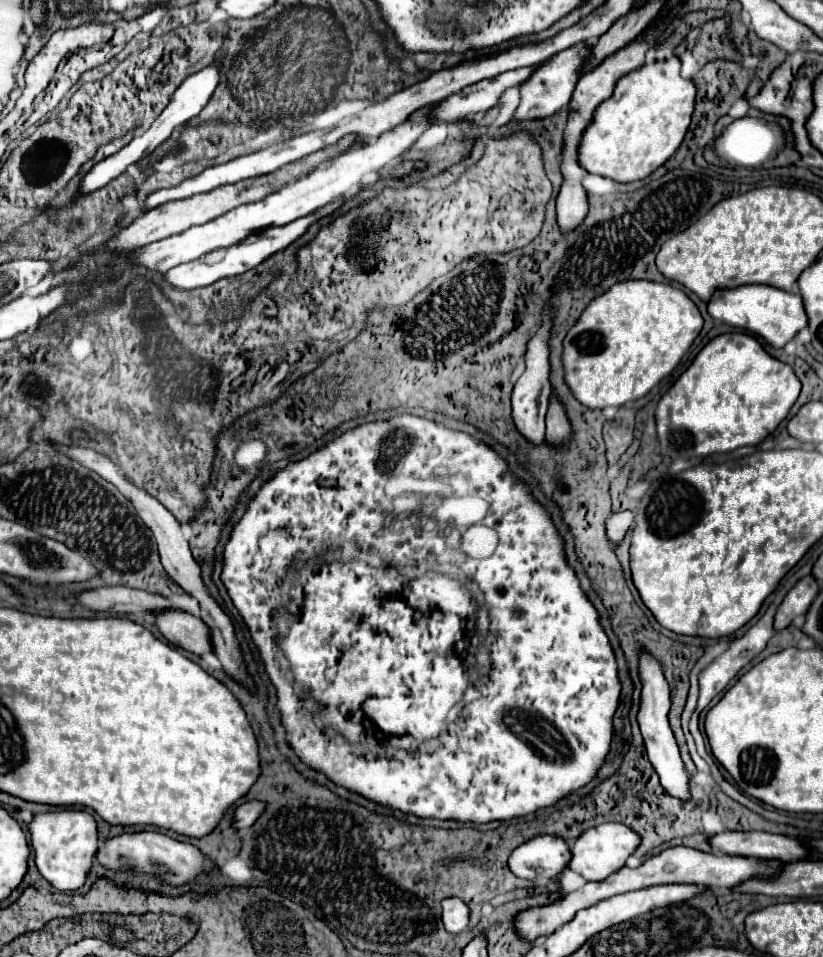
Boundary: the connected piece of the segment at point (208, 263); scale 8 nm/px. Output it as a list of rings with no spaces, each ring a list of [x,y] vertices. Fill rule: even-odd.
[[[345,195],[345,197],[341,197],[339,201],[333,201],[333,203],[321,207],[321,209],[317,209],[317,211],[313,211],[313,213],[309,213],[309,215],[305,215],[305,217],[293,221],[293,223],[287,223],[287,225],[283,225],[283,227],[263,229],[263,231],[259,231],[257,235],[249,235],[249,239],[243,239],[241,243],[237,243],[237,245],[233,245],[233,247],[227,247],[227,249],[223,249],[223,251],[213,251],[213,253],[209,253],[209,255],[205,255],[205,257],[201,257],[201,259],[197,259],[197,261],[191,261],[191,263],[183,263],[183,265],[179,265],[179,267],[167,271],[163,277],[169,281],[171,287],[177,287],[177,289],[195,289],[195,287],[211,285],[211,283],[215,283],[215,281],[219,281],[219,279],[223,279],[223,277],[243,275],[243,273],[255,269],[255,267],[257,267],[259,263],[263,263],[265,259],[269,259],[271,255],[275,255],[275,253],[287,249],[287,247],[289,247],[293,241],[297,241],[313,223],[317,223],[317,221],[323,219],[323,217],[333,215],[333,213],[335,213],[345,201],[349,201],[349,199],[353,199],[353,195]]]

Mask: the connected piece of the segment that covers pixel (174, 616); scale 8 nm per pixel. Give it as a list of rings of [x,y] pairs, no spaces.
[[[177,609],[157,611],[157,613],[153,613],[153,617],[155,617],[155,627],[173,645],[187,649],[195,655],[203,655],[205,651],[211,651],[209,629],[205,627],[205,623],[199,617],[193,617],[185,611],[177,611]]]

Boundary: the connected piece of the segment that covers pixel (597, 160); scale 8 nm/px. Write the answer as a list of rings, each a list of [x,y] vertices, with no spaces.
[[[669,57],[663,63],[647,63],[637,71],[623,75],[609,99],[605,99],[593,113],[589,127],[585,127],[579,141],[577,163],[591,175],[601,175],[617,183],[631,183],[649,177],[657,167],[661,167],[681,145],[687,127],[691,123],[691,113],[695,105],[695,85],[679,75],[681,61]]]

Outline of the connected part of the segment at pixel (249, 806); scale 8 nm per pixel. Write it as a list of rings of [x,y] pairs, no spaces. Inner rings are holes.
[[[247,801],[247,803],[239,805],[233,813],[233,821],[231,821],[233,829],[237,829],[237,831],[249,829],[257,821],[257,815],[261,815],[263,807],[265,805],[261,801]]]

